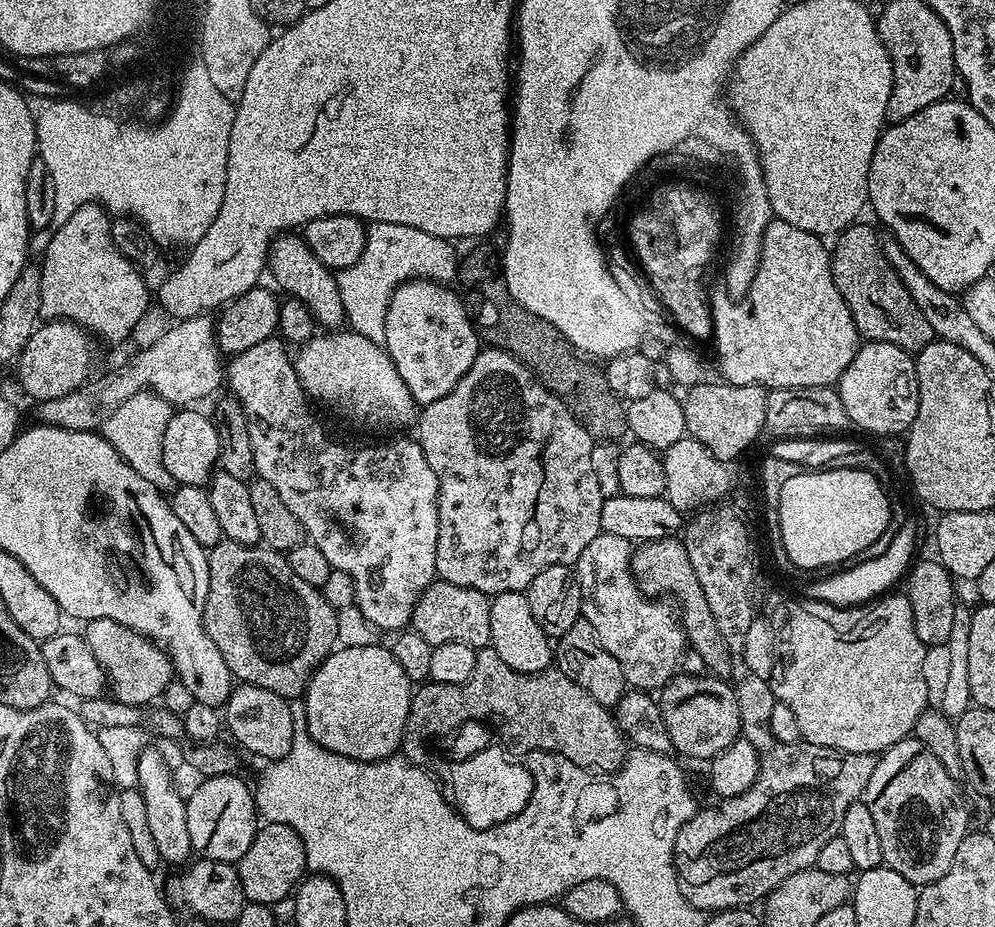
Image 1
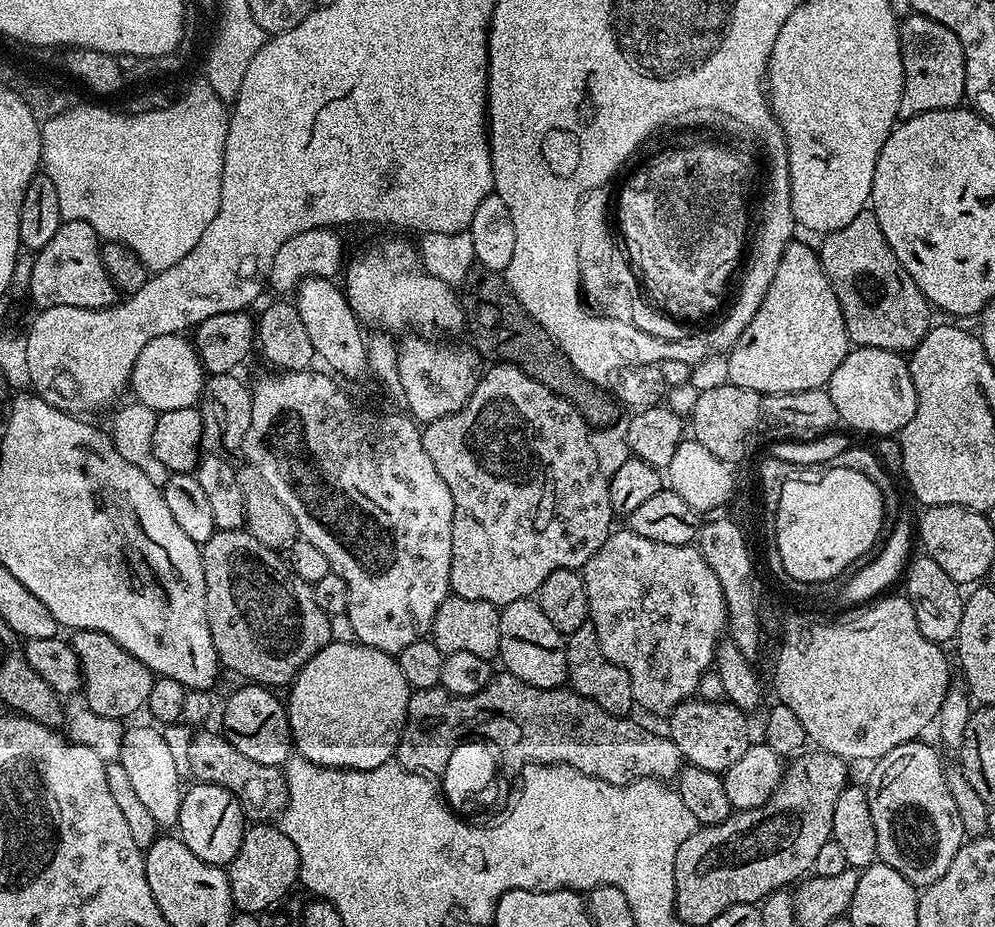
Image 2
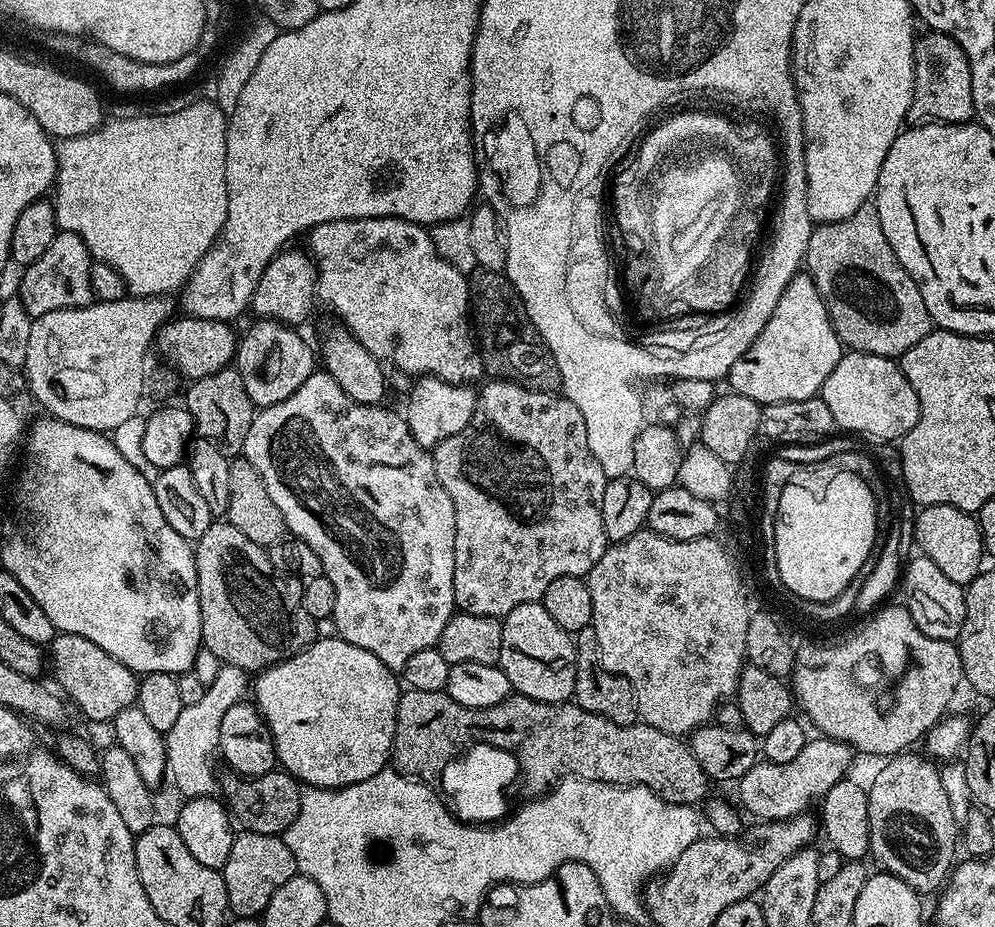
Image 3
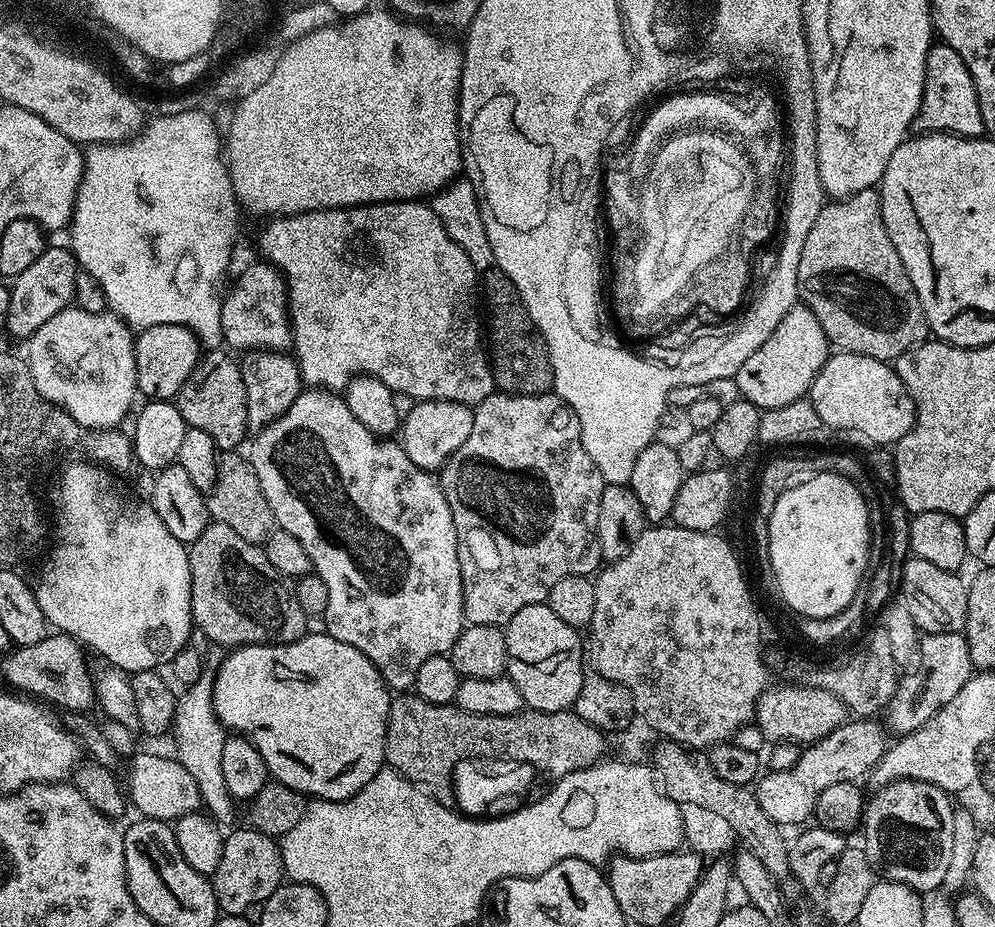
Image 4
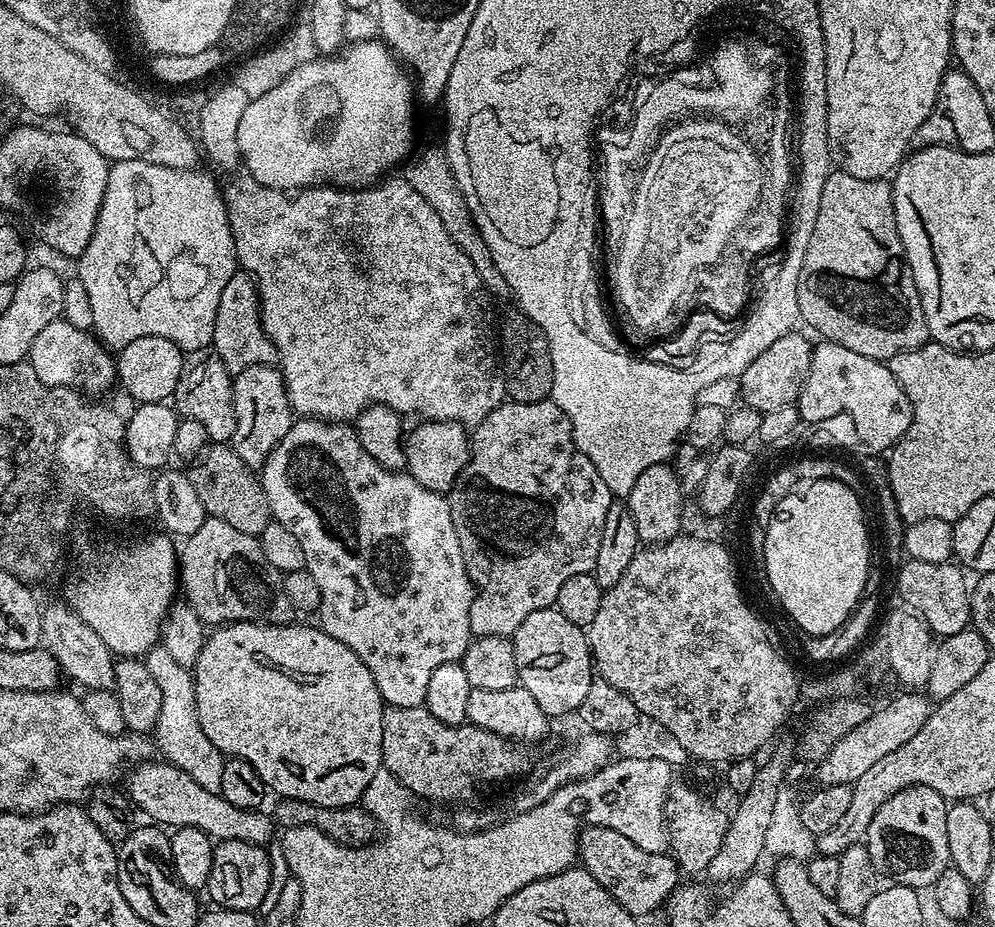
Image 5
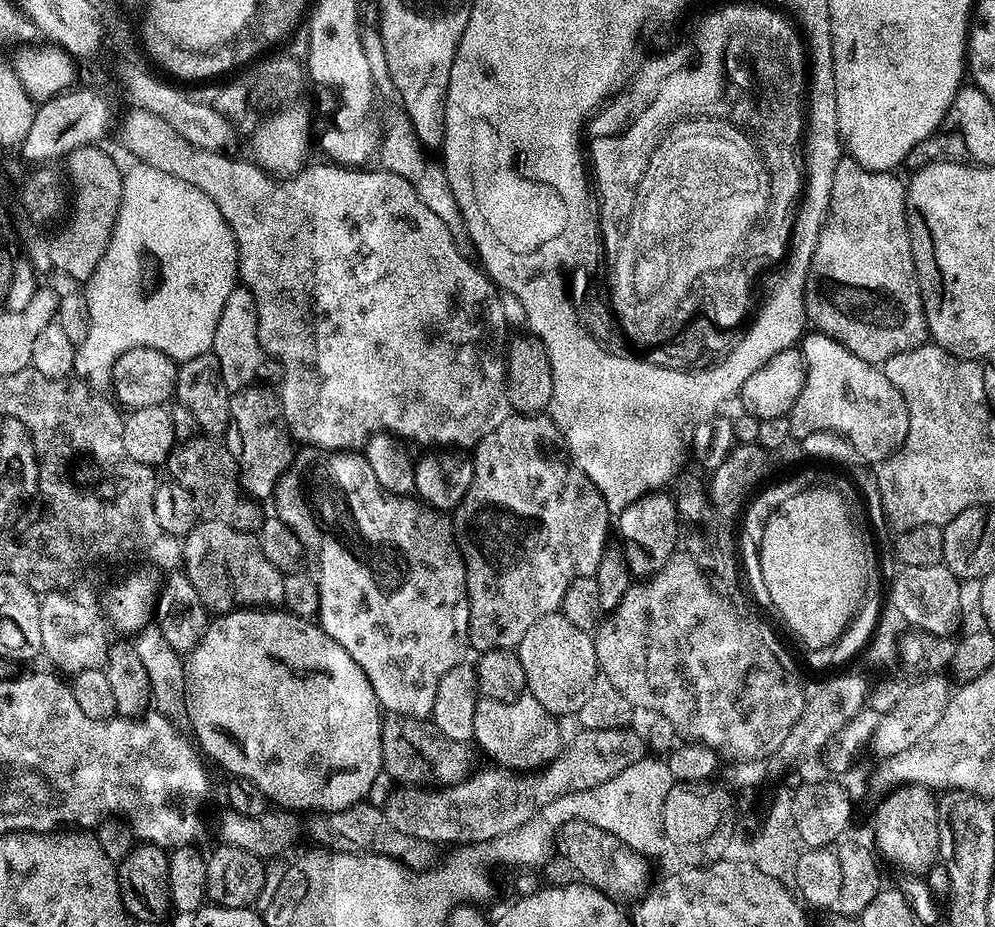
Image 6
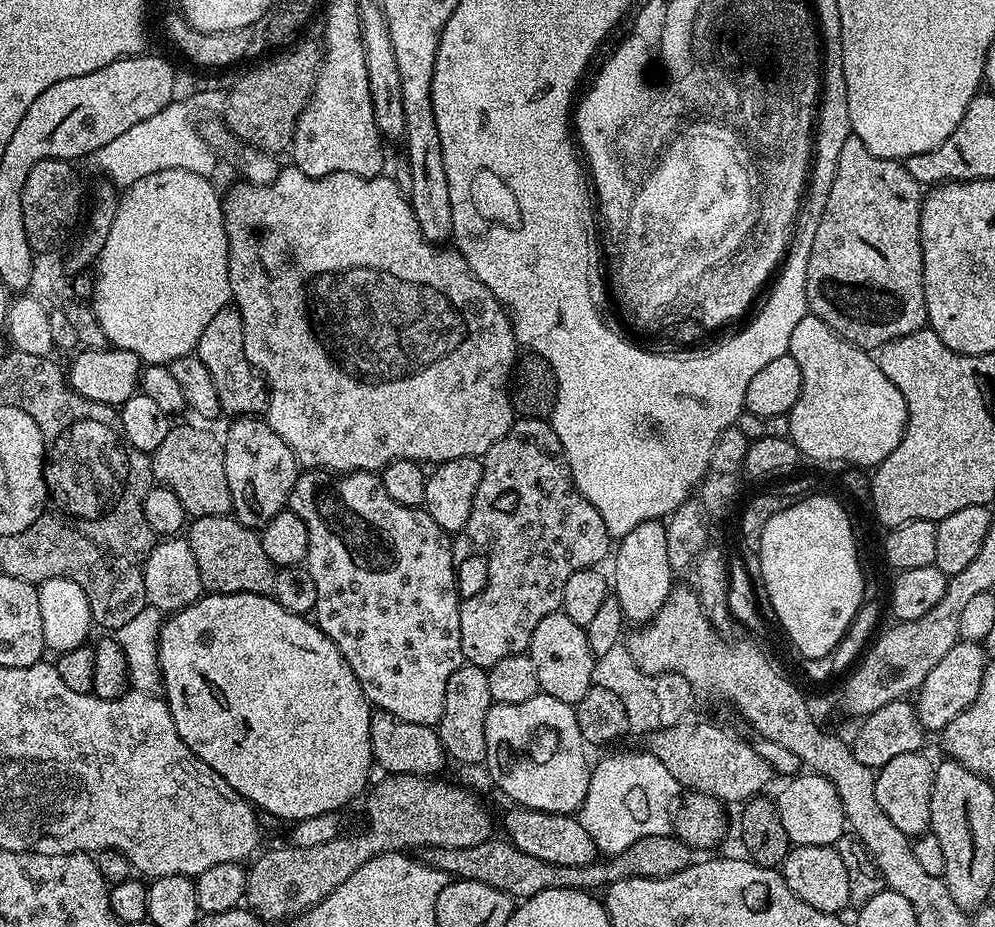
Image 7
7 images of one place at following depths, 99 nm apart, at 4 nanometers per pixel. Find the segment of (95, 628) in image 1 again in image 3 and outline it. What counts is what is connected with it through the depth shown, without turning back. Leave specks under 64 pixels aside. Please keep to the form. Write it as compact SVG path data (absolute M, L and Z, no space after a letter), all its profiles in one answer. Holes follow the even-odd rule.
M69 632L55 636L50 645L50 672L51 668L57 682L60 683L59 691L73 705L76 703L80 707L85 721L113 721L122 710L135 705L137 673L118 662L118 658L106 654L102 646L94 646L90 638L82 638Z

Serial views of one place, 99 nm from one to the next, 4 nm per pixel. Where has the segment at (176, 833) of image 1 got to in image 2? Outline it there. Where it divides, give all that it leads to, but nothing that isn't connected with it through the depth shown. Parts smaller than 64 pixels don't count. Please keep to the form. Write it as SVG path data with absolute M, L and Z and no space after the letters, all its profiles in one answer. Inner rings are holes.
M151 723L140 724L137 728L129 727L121 740L121 752L118 759L122 770L130 777L130 783L134 785L134 791L138 793L138 799L150 810L150 818L164 830L168 830L176 824L180 813L180 776L182 770L178 762L174 760L173 751L167 745L163 731Z

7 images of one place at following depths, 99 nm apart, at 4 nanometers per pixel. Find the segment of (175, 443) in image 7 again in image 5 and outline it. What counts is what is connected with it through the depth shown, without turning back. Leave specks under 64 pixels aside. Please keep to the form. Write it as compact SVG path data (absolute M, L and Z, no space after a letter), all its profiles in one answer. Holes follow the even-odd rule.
M212 444L205 448L199 459L191 465L190 475L194 490L198 490L198 498L208 516L234 526L234 530L242 530L242 534L257 538L268 524L273 523L270 502L264 493L261 477L248 468L228 444Z

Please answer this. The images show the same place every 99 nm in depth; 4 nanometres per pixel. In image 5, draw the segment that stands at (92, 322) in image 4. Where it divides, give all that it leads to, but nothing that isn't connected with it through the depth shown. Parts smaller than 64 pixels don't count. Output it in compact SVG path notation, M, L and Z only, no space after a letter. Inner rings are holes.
M62 318L50 322L34 338L30 363L44 384L74 388L84 394L104 392L118 380L113 353L92 332L78 330L78 326L70 326Z

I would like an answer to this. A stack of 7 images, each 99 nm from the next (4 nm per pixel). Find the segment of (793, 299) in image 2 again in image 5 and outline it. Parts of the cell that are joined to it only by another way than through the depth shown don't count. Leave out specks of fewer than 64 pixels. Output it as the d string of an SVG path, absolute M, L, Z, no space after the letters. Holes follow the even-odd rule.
M800 330L787 332L778 342L772 343L746 370L738 377L740 384L740 396L745 405L761 414L770 410L779 410L781 406L796 404L800 398L800 391L806 382L806 374L810 374L810 362L812 361L813 341L808 341L800 333Z

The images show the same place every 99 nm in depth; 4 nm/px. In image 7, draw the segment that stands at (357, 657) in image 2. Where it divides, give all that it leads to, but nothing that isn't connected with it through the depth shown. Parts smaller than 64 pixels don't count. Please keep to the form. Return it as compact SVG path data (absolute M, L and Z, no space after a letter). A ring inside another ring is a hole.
M211 594L201 595L190 606L171 613L161 623L160 641L158 642L158 662L162 674L162 699L168 705L178 726L178 734L186 746L196 755L210 771L221 776L234 791L247 803L255 806L261 813L269 812L280 820L295 822L314 818L318 814L340 812L369 787L368 775L374 769L372 747L370 746L370 718L374 708L368 703L366 694L354 678L354 670L342 658L338 646L311 619L286 610L271 595L265 594Z

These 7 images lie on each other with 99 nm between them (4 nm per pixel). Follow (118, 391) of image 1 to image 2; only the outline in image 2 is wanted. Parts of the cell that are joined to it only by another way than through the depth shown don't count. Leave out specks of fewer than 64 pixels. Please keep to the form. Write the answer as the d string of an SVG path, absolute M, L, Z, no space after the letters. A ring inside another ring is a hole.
M162 334L158 338L150 338L146 346L142 346L142 354L138 354L138 362L134 362L130 392L133 392L139 403L150 406L156 413L166 410L186 410L199 405L200 395L204 389L206 373L200 365L200 355L196 352L196 345L184 334Z

